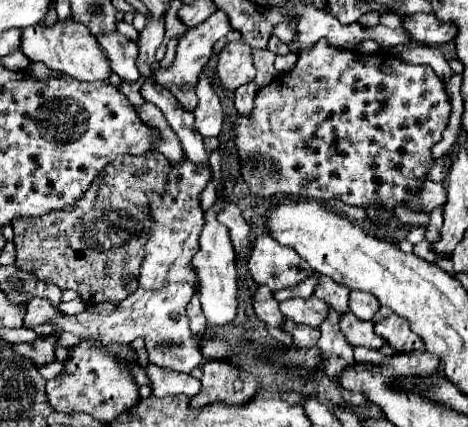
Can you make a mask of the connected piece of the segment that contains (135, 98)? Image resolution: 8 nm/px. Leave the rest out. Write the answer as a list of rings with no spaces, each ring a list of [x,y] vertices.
[[[141,76],[136,82],[134,83],[127,83],[122,82],[118,89],[125,94],[128,98],[130,103],[134,106],[140,106],[144,103],[144,99],[140,93],[140,88],[142,87],[143,83],[145,82],[146,78]]]

